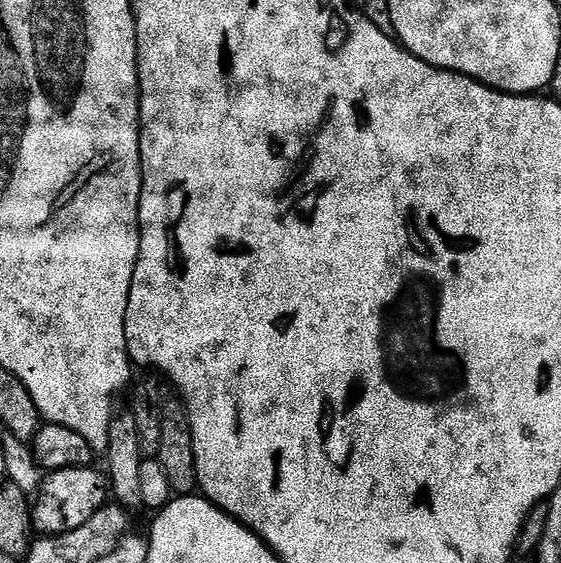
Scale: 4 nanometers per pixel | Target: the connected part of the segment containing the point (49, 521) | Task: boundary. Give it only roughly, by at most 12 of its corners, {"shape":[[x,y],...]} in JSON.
{"shape":[[95,466],[46,473],[31,509],[36,533],[85,526],[108,503]]}

